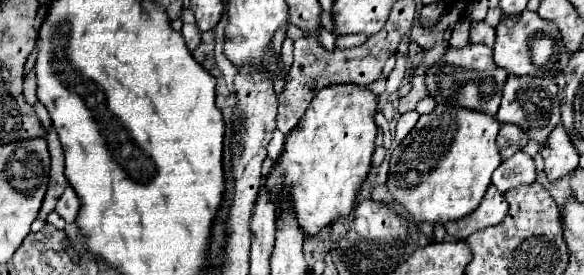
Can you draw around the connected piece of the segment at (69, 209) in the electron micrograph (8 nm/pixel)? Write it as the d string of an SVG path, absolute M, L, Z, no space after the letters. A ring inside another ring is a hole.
M68 186L68 188L64 190L64 194L62 194L62 198L60 198L58 204L56 204L56 212L58 212L68 224L72 224L74 218L78 216L78 206L80 206L80 202L78 202L78 198L76 198L72 186Z

